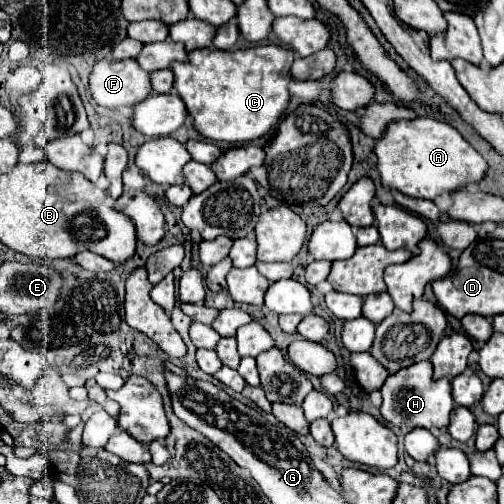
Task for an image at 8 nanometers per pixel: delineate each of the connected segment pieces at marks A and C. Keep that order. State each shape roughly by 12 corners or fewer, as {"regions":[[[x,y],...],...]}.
{"regions":[[[433,118],[375,144],[385,186],[425,200],[477,184],[485,158]],[[199,48],[175,90],[201,136],[251,142],[285,114],[295,52]]]}

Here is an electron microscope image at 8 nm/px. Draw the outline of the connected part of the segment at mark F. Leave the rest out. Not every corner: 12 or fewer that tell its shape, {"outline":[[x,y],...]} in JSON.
{"outline":[[101,60],[89,78],[105,108],[135,106],[153,90],[137,60]]}

